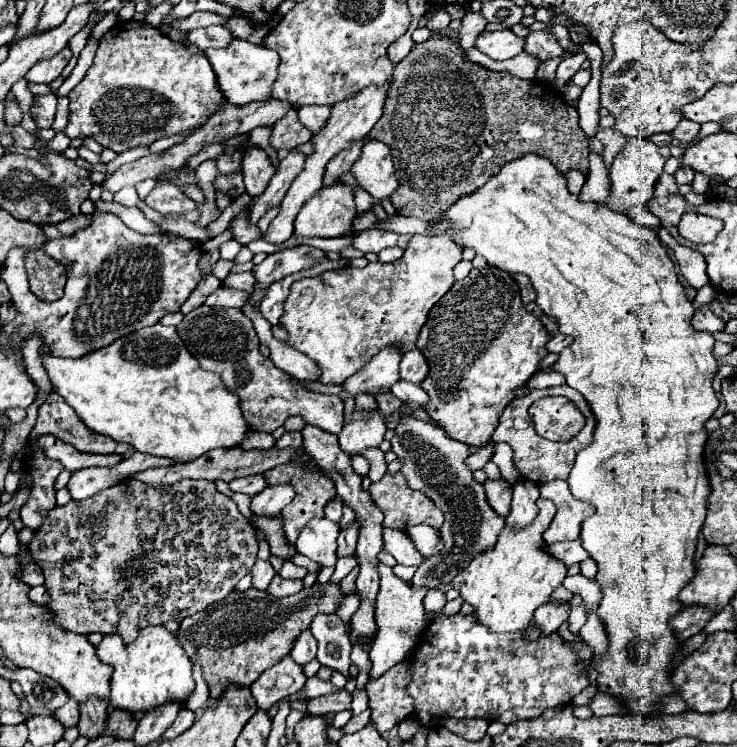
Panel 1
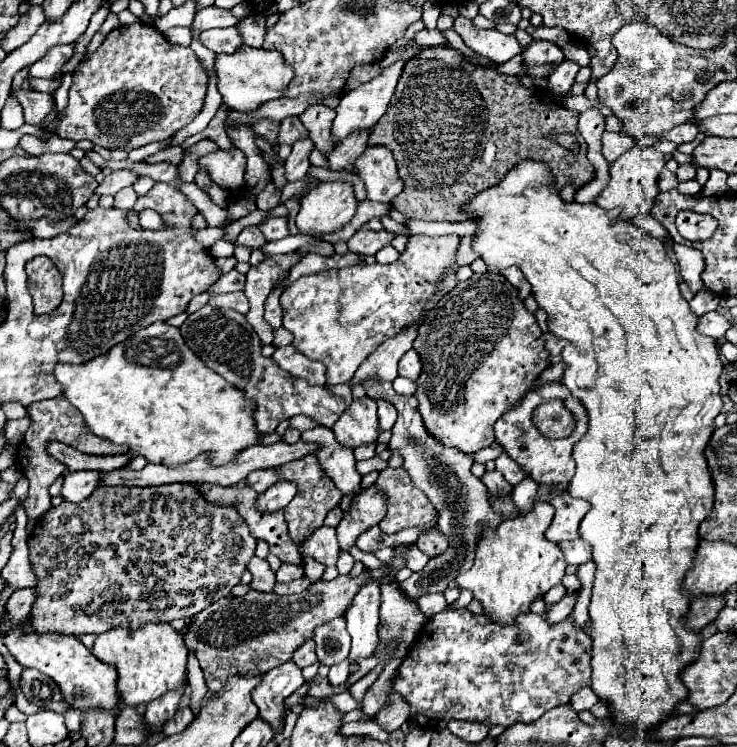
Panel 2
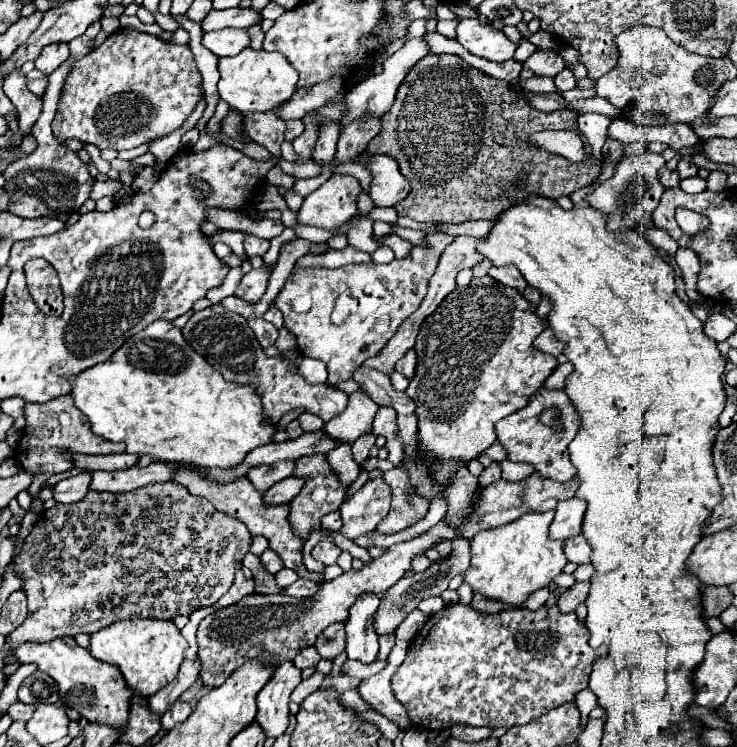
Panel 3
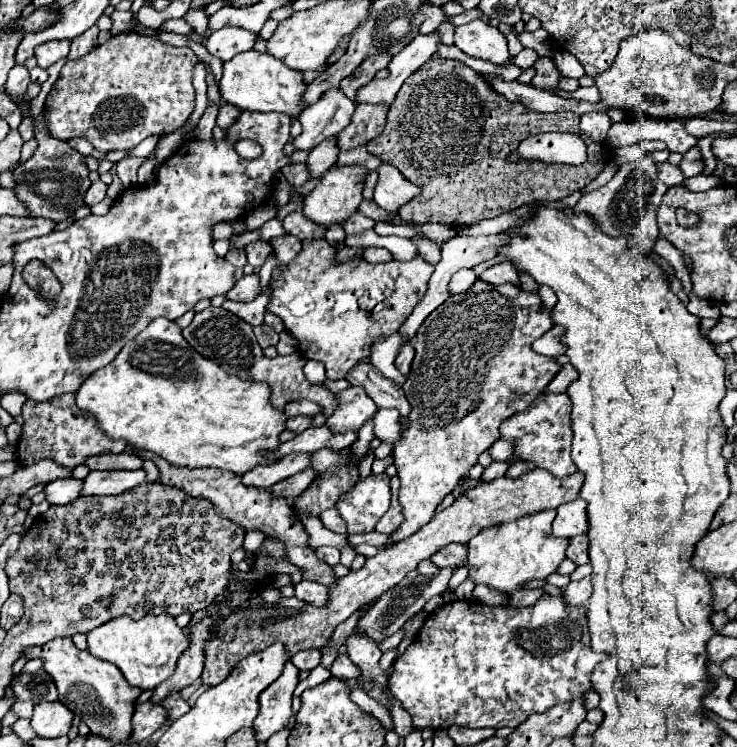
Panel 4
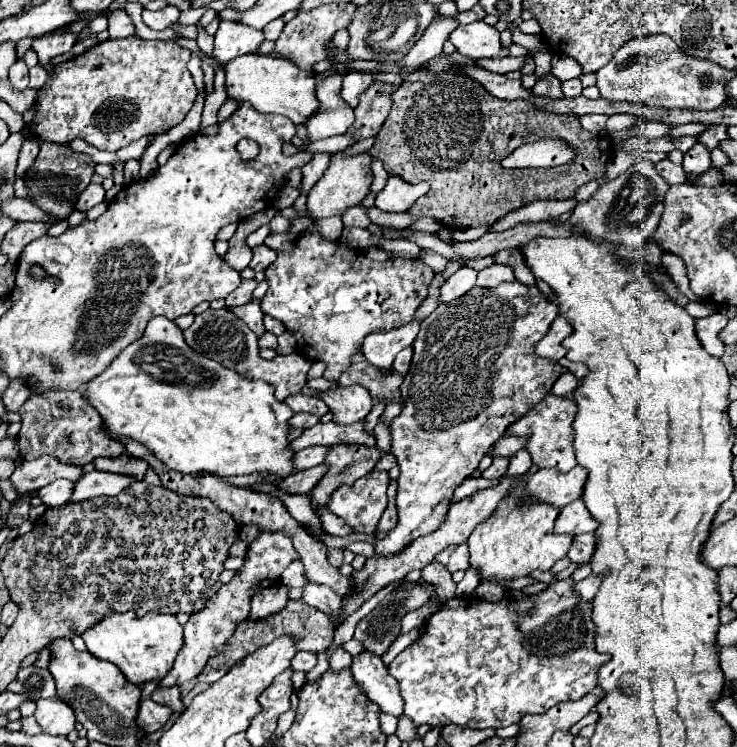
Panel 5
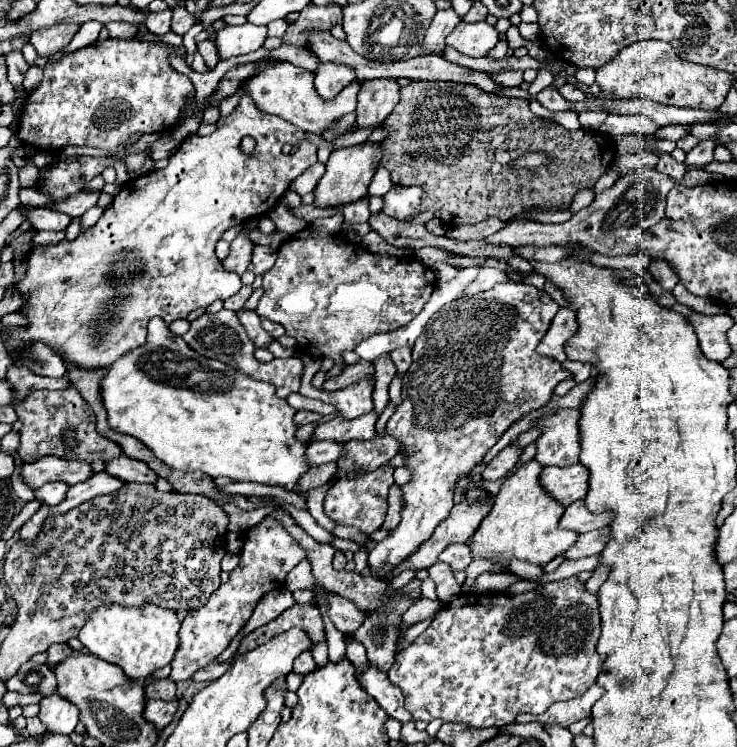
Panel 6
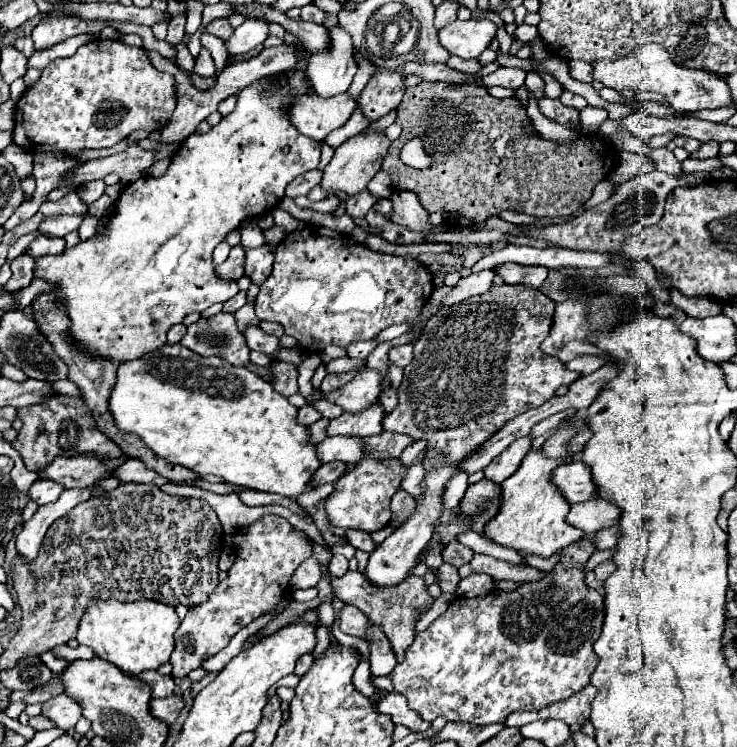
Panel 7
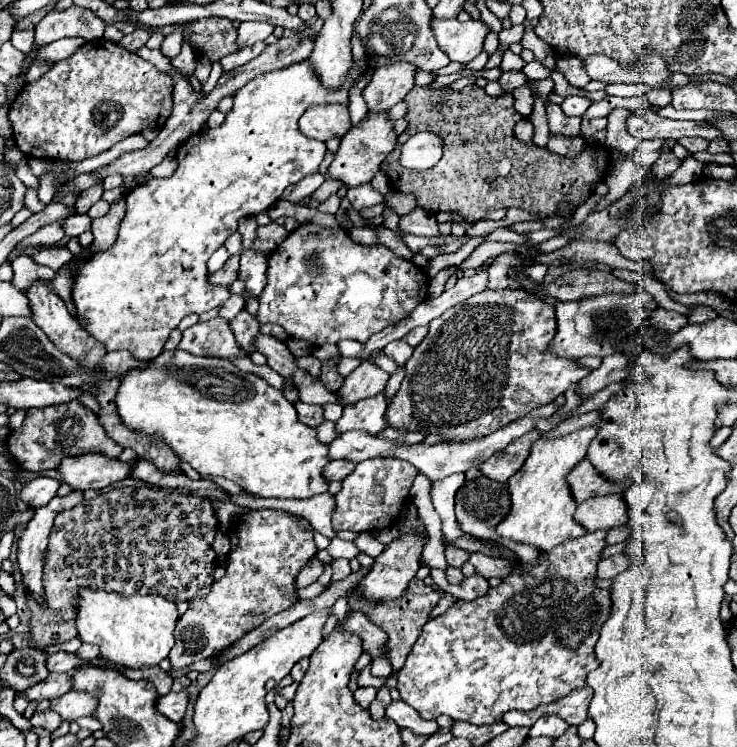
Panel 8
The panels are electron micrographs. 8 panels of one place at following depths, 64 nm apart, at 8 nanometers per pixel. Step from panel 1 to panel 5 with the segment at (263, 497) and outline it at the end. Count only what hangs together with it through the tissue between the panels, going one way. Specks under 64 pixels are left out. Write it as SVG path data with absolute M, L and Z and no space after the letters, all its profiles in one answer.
M326 464L294 472L292 476L288 476L288 480L284 480L284 484L280 484L280 490L290 494L310 494L312 488L324 478L326 472L328 472Z

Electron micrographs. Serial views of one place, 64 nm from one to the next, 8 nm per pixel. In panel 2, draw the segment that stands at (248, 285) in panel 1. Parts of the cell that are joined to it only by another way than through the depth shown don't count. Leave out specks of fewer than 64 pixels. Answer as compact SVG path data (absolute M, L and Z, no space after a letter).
M236 268L230 270L228 274L224 274L216 284L212 284L212 288L208 290L210 296L218 296L224 292L234 292L234 290L242 290L244 286L244 274L240 274Z

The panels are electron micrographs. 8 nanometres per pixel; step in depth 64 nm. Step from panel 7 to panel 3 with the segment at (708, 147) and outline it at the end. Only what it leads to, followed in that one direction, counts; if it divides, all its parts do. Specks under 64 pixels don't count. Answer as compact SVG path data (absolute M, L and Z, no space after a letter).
M692 154L682 156L682 160L678 162L678 172L680 172L680 178L690 178L698 174L698 166L692 162Z

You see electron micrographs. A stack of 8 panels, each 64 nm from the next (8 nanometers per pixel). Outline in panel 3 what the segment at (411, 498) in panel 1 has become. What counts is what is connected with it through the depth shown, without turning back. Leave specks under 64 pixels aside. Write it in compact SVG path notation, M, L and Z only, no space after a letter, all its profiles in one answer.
M400 468L388 470L384 472L384 482L390 484L392 490L392 508L376 530L384 534L392 534L416 524L420 516L408 498L408 480L404 480L404 472L400 472Z

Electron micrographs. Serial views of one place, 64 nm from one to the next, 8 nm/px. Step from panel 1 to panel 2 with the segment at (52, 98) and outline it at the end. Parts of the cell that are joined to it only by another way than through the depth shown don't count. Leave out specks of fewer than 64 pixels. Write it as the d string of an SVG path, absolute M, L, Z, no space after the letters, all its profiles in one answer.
M26 88L12 90L12 94L16 96L16 100L22 106L26 124L40 124L44 120L44 116L48 116L48 108L52 108L50 94L32 92L32 90L26 90Z

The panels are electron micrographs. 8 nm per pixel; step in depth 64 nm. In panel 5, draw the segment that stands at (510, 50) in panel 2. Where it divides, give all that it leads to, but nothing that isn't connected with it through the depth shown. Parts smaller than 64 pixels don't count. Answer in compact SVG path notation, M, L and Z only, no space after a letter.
M472 22L466 26L460 24L450 34L450 42L462 56L472 60L508 54L508 50L500 46L500 32L494 26L488 26L486 22Z

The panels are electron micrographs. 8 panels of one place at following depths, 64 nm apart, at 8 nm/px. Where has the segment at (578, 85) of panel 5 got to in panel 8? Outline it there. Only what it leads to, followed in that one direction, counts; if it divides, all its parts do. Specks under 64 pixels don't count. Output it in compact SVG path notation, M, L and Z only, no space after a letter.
M566 96L560 108L564 110L566 116L582 116L588 110L590 104L592 102L588 98L582 98L582 96Z

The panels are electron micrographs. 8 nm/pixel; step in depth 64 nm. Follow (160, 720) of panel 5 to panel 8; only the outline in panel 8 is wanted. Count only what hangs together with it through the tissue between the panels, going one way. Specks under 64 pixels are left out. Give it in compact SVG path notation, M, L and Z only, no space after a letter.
M188 690L170 692L166 696L160 696L158 700L158 710L174 722L180 722L184 718L186 708L188 708Z

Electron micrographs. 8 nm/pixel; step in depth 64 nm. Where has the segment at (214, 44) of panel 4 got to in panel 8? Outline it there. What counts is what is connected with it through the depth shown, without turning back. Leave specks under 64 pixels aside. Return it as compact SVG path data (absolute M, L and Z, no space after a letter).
M242 22L240 28L238 28L238 44L240 48L244 46L252 46L260 40L266 40L272 32L274 32L274 24L268 24L268 22Z

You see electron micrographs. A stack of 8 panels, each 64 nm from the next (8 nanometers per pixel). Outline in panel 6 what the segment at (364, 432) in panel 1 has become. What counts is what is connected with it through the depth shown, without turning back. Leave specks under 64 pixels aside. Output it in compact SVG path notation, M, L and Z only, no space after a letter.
M302 354L302 364L304 364L304 372L302 374L302 384L300 384L300 394L308 396L308 398L316 398L322 402L328 402L332 406L338 408L340 416L344 416L346 420L352 420L354 416L362 416L364 412L370 412L374 408L372 404L372 390L374 390L374 380L358 380L346 388L334 390L334 392L324 392L312 386L313 373L318 372L322 365L322 359Z

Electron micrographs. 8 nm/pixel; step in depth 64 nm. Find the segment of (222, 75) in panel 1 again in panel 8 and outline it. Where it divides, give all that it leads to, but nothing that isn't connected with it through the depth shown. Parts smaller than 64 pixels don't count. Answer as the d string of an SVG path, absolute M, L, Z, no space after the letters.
M340 104L310 108L300 118L298 124L304 136L320 140L320 142L326 142L330 138L342 138L352 128L348 108Z

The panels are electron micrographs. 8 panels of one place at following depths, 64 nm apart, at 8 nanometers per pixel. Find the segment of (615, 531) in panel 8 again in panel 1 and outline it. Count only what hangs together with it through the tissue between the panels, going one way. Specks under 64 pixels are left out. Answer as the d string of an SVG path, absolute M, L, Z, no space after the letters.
M574 540L574 542L558 542L558 544L552 544L548 550L554 552L554 556L560 558L566 566L580 564L580 562L584 562L586 558L590 558L590 554L582 548L582 540Z

